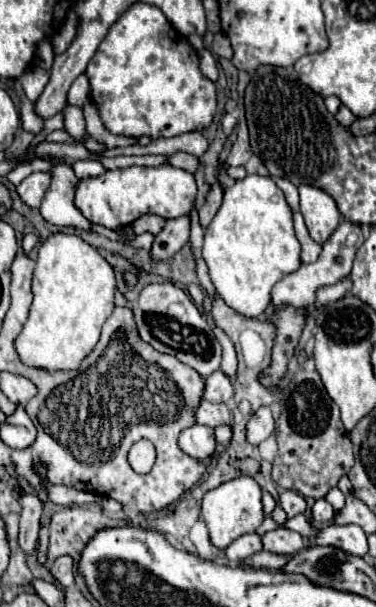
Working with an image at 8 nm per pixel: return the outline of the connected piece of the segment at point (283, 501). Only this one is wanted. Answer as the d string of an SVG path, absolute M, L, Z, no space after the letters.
M286 490L282 496L280 496L280 506L282 510L286 512L288 518L296 516L296 514L302 514L306 510L306 502L302 496L298 496L294 490Z

